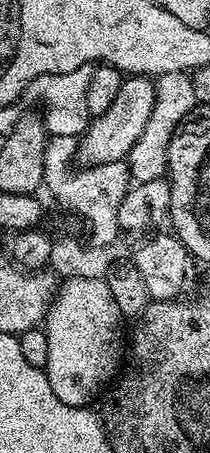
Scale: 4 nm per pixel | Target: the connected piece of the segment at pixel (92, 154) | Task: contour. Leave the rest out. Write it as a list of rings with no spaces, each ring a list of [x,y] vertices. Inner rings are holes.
[[[128,76],[122,82],[122,90],[118,90],[118,98],[114,98],[110,110],[106,114],[95,117],[79,137],[76,155],[81,165],[100,163],[118,163],[127,161],[130,146],[142,138],[142,130],[146,130],[146,122],[150,122],[150,114],[154,114],[156,105],[156,85],[146,76]]]

